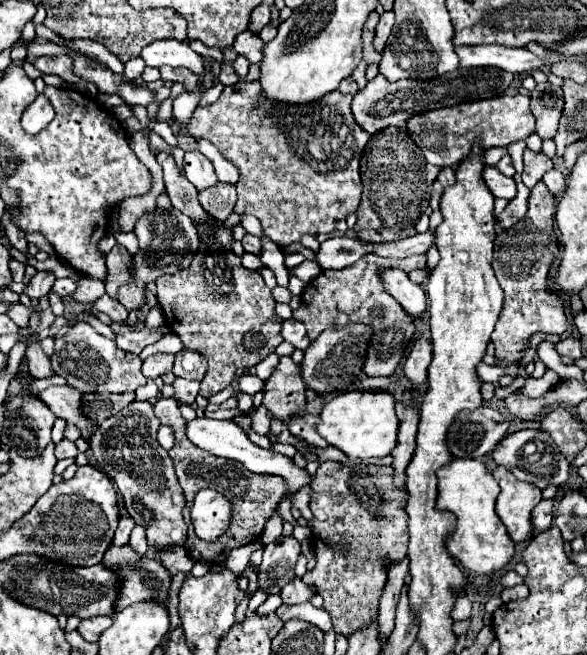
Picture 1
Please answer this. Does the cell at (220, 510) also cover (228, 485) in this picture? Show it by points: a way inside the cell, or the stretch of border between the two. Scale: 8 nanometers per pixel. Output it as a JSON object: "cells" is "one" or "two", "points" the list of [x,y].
{"cells":"two","points":[[207,488],[221,492],[226,497],[226,500],[230,501],[232,507],[232,522],[230,522],[230,527],[227,529]]}

